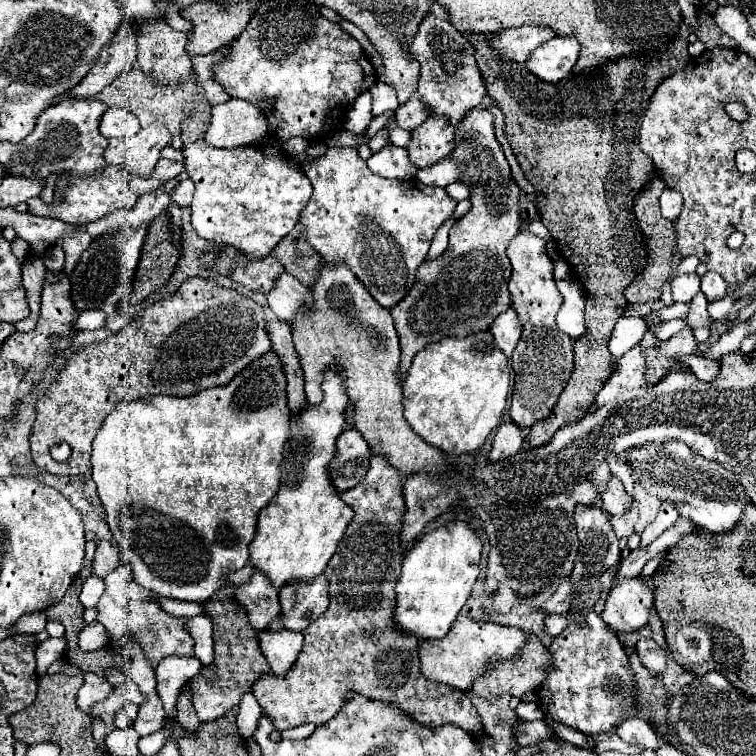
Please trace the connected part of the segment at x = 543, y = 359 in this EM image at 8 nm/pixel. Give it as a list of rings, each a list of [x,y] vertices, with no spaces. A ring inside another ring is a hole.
[[[520,231],[508,245],[508,259],[514,269],[508,289],[512,295],[512,305],[524,325],[522,337],[512,353],[516,385],[510,401],[510,417],[520,427],[532,427],[550,415],[560,393],[564,391],[574,367],[574,343],[568,335],[560,333],[554,323],[562,297],[556,289],[554,265],[546,253],[544,241],[530,231]]]

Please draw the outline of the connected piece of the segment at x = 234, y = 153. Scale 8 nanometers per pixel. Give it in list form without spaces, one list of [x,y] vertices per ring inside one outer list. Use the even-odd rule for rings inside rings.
[[[190,137],[190,141],[182,147],[184,153],[184,169],[194,181],[194,201],[192,209],[192,227],[200,237],[206,237],[214,243],[228,243],[252,257],[266,257],[272,247],[288,235],[296,223],[300,213],[306,209],[312,197],[312,185],[308,177],[294,165],[290,165],[288,155],[266,155],[258,147],[236,147],[236,149],[216,149],[210,147],[204,137]]]

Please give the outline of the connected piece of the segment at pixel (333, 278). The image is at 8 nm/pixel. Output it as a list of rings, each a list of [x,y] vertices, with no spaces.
[[[320,261],[320,273],[316,281],[310,285],[312,303],[308,303],[308,309],[300,309],[296,317],[292,319],[292,337],[294,347],[300,357],[300,365],[304,369],[304,389],[306,389],[306,401],[308,403],[320,403],[322,399],[322,375],[330,365],[340,365],[340,373],[346,377],[346,393],[354,407],[354,425],[356,429],[366,437],[372,453],[384,453],[388,455],[388,461],[404,475],[412,473],[428,473],[430,477],[438,477],[446,473],[444,459],[440,455],[440,449],[428,445],[426,441],[416,435],[410,425],[404,421],[404,407],[402,407],[402,389],[398,385],[398,363],[400,363],[400,347],[398,347],[398,335],[394,329],[394,319],[388,309],[382,305],[376,305],[374,297],[368,293],[368,289],[356,279],[356,275],[348,269],[344,263],[324,263]]]

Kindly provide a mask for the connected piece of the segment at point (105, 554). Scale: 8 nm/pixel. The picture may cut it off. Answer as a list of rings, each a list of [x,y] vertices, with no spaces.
[[[104,541],[100,543],[100,549],[96,549],[96,555],[92,559],[92,575],[96,577],[104,577],[108,575],[116,565],[118,565],[120,557],[118,557],[118,551],[116,547],[112,547],[112,543]]]

